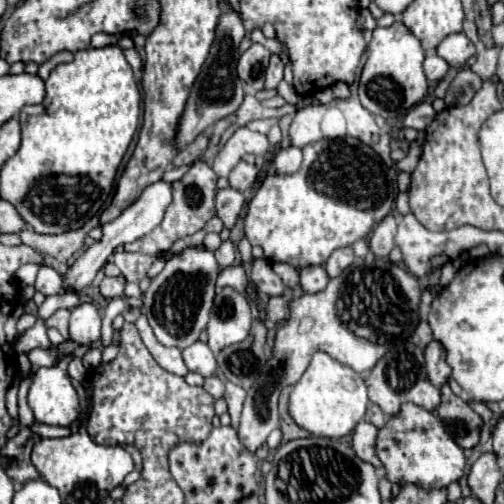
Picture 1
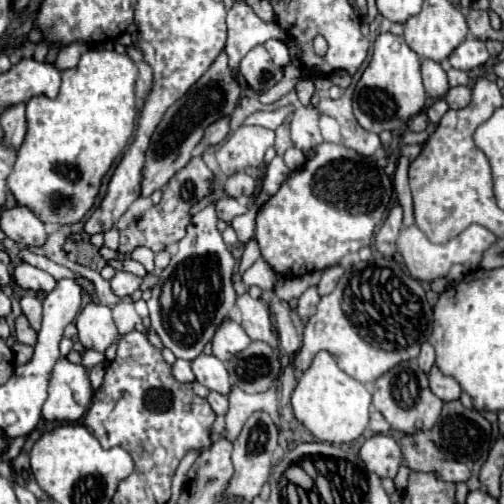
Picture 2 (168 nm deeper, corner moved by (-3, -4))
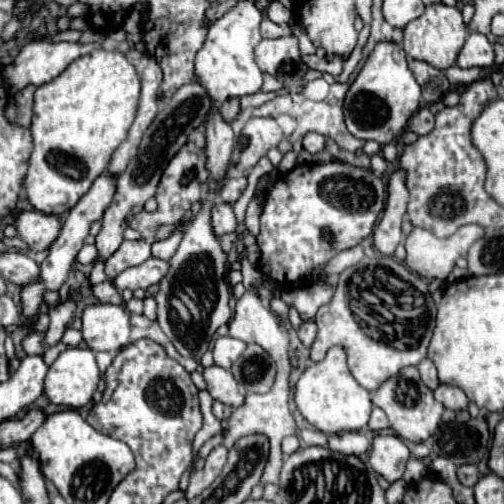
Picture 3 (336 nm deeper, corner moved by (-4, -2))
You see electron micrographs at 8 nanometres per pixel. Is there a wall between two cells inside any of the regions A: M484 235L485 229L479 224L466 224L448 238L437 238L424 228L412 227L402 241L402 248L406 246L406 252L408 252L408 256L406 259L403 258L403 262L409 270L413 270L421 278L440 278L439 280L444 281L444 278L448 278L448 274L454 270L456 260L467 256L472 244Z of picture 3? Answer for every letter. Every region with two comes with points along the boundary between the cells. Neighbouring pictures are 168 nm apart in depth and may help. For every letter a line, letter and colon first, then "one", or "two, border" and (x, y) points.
A: one

